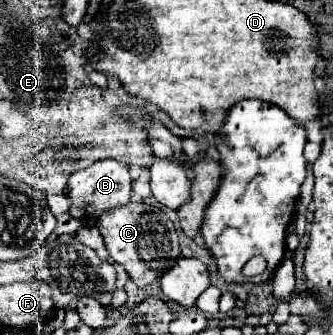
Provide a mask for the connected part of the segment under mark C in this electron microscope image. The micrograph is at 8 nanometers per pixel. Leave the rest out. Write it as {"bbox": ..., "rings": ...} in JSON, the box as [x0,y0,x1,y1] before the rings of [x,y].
{"bbox":[95,202,181,286],"rings":[[[127,202],[123,206],[111,208],[95,218],[97,228],[105,240],[107,252],[113,262],[121,264],[135,284],[147,286],[157,280],[165,270],[173,266],[173,260],[181,256],[177,234],[173,222],[167,218],[163,210],[155,210],[145,202]]]}

